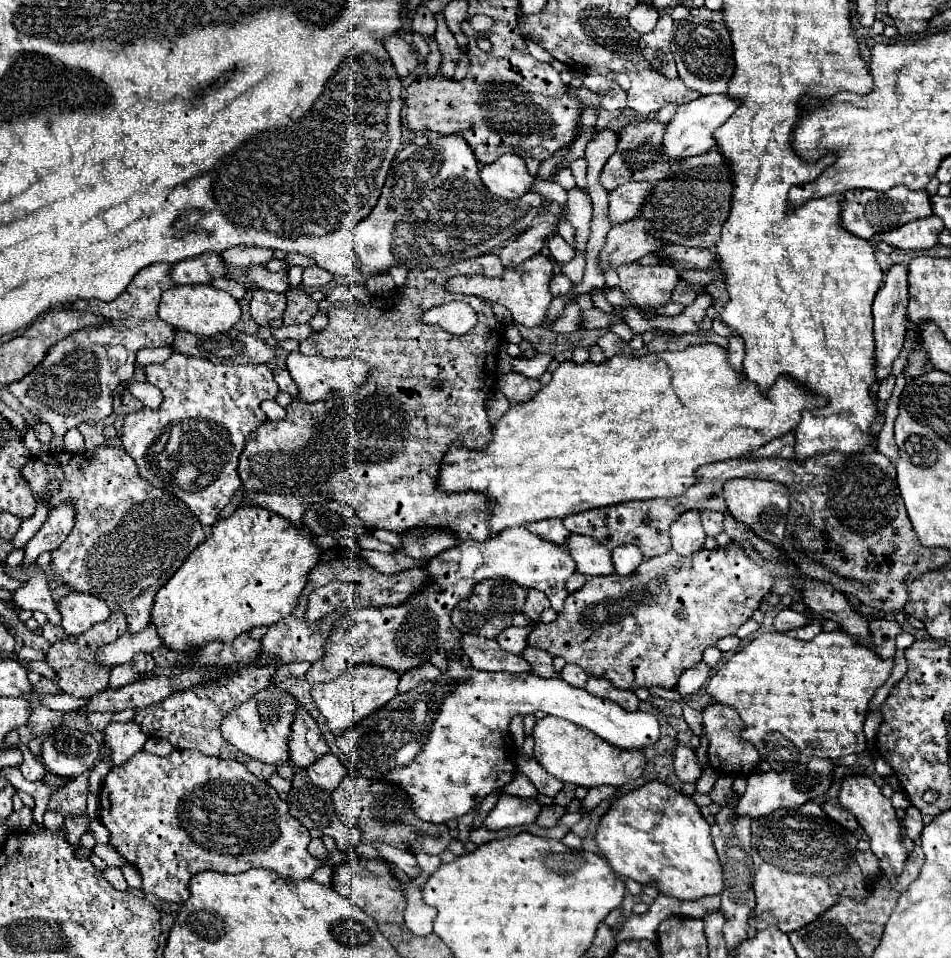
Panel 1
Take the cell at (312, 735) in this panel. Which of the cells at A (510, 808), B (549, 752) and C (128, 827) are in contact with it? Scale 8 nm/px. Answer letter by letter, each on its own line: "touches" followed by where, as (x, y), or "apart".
A: apart
B: apart
C: apart

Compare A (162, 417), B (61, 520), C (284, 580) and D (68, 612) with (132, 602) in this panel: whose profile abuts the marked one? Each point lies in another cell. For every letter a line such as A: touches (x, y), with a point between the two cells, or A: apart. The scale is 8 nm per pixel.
A: touches (164, 489)
B: touches (74, 520)
C: touches (174, 573)
D: touches (95, 596)

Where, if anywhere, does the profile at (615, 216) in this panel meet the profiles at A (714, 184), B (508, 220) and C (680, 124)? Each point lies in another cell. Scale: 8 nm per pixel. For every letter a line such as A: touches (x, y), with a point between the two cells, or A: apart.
A: touches (646, 200)
B: apart
C: apart

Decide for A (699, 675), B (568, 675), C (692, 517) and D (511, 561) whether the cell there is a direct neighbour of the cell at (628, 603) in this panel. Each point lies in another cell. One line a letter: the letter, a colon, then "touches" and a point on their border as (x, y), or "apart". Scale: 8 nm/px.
A: touches (685, 671)
B: touches (580, 667)
C: touches (686, 555)
D: touches (564, 603)

